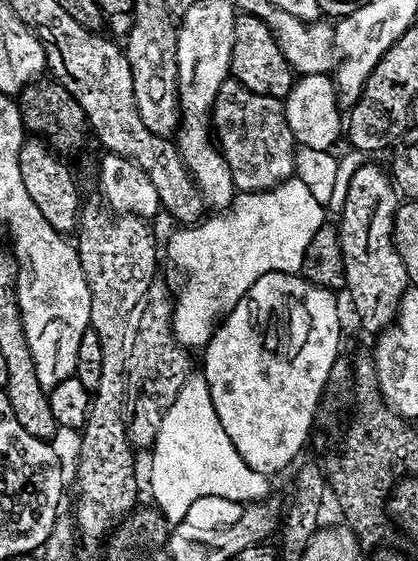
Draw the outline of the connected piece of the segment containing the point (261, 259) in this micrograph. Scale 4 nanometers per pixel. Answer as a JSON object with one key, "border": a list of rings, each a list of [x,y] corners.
{"border":[[[293,176],[271,190],[258,190],[255,194],[237,193],[230,209],[212,216],[216,218],[205,217],[199,224],[176,228],[180,230],[174,231],[168,242],[168,258],[178,269],[184,270],[185,278],[184,287],[180,295],[175,295],[172,308],[171,323],[177,341],[187,348],[203,348],[216,329],[218,320],[234,309],[258,276],[279,270],[287,274],[297,273],[306,244],[310,244],[318,228],[325,225],[324,212],[325,207],[314,198],[306,184]]]}

